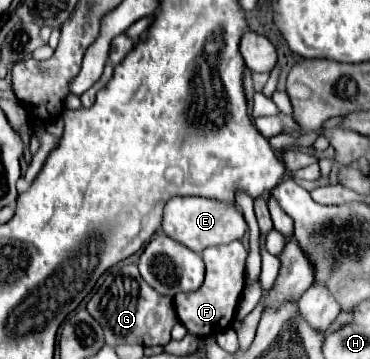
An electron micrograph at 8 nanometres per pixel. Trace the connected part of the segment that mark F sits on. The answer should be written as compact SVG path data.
M234 241L230 245L216 245L204 249L202 257L206 263L206 279L198 291L192 293L178 293L174 297L174 307L178 319L184 323L188 333L206 337L212 333L220 333L230 327L230 321L234 319L234 311L240 299L240 293L244 289L244 263L246 263L246 249L240 241Z

